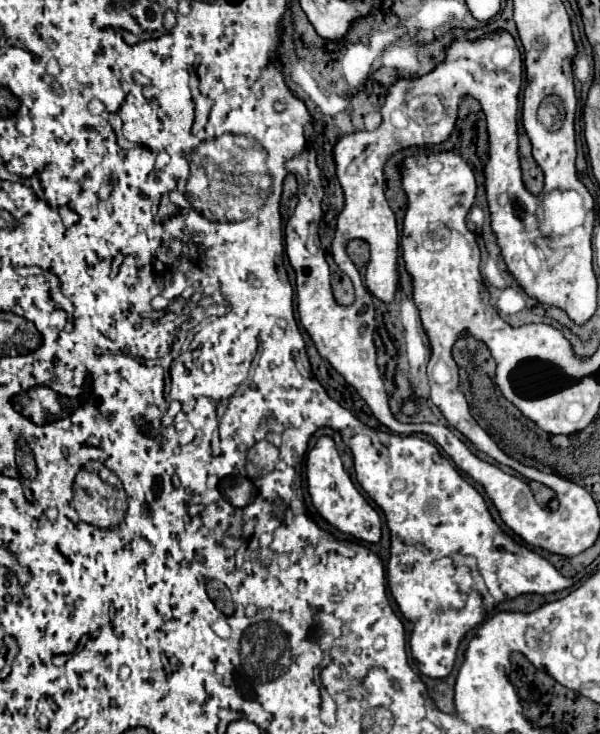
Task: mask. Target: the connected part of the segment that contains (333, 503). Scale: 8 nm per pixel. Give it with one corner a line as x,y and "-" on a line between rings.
323,435
317,439
313,449
307,453
307,491
311,497
313,507
317,513
335,529
339,529
345,535
351,535
365,543
379,543
381,539
381,519
379,513
365,501
365,497
357,491
351,477
343,469
341,457
335,449
335,443
331,437

